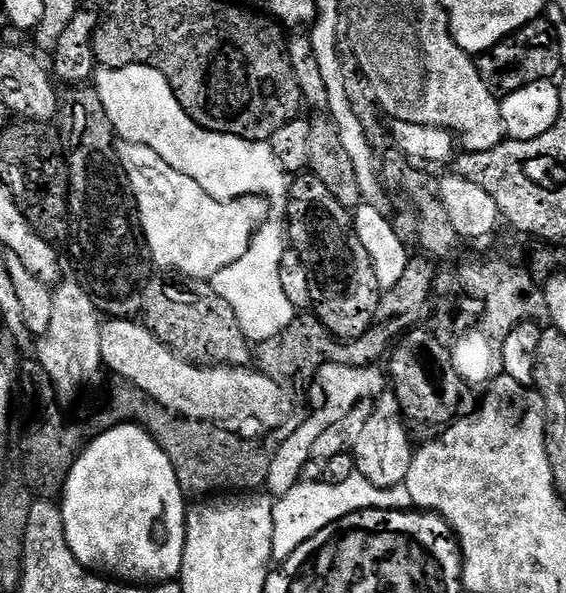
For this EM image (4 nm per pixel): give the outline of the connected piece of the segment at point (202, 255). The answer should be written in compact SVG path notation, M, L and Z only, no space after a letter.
M118 142L117 159L127 173L127 181L140 206L141 233L149 246L149 257L158 268L166 267L166 272L202 281L220 276L221 271L227 269L227 265L239 261L239 257L247 253L249 240L257 234L258 227L270 218L270 204L262 196L248 195L246 199L232 201L213 199L203 189L203 185L199 185L199 181L179 173L179 169L171 169L171 165L167 165L167 161L163 161L163 157L159 157L159 153L155 153L155 149L147 145Z

